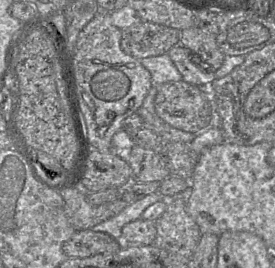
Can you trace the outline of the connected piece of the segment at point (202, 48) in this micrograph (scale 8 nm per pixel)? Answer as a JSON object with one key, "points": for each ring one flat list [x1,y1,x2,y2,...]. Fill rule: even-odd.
{"points":[[193,26,180,31,179,44,189,49,190,61,204,72,218,70,225,58,216,43,216,35]]}

